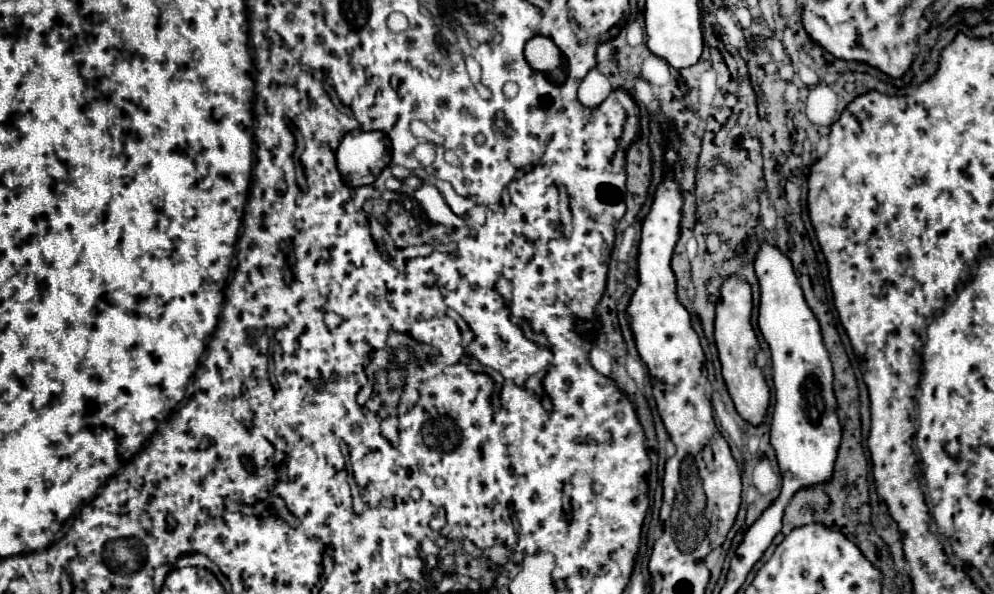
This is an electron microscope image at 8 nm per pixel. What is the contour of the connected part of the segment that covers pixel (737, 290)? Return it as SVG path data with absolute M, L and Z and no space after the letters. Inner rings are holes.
M733 276L727 278L721 288L721 302L717 304L717 318L715 318L715 342L719 350L721 372L739 416L753 426L761 426L769 408L769 386L763 378L761 368L755 364L759 342L751 326L751 312L753 312L751 286Z

